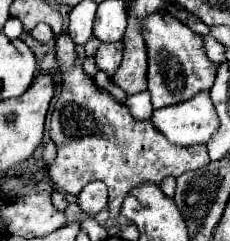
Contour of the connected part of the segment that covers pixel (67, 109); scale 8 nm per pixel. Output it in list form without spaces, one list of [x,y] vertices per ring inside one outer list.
[[[62,34],[56,48],[58,62],[62,64],[62,94],[52,112],[50,136],[58,148],[58,156],[50,164],[48,174],[60,192],[78,196],[86,184],[100,180],[108,188],[110,216],[116,218],[128,190],[142,186],[144,182],[162,184],[166,176],[178,178],[188,170],[199,170],[209,164],[205,144],[170,144],[150,120],[134,120],[124,104],[100,90],[94,80],[82,72],[82,66],[76,64],[76,46],[70,36]]]

